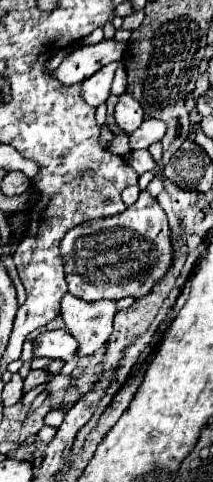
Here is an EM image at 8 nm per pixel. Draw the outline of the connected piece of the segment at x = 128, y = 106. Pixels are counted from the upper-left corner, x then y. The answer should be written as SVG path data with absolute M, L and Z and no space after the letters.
M130 94L120 96L120 100L116 104L116 110L114 110L114 116L116 116L118 128L122 132L128 132L128 134L132 134L144 120L142 106Z

